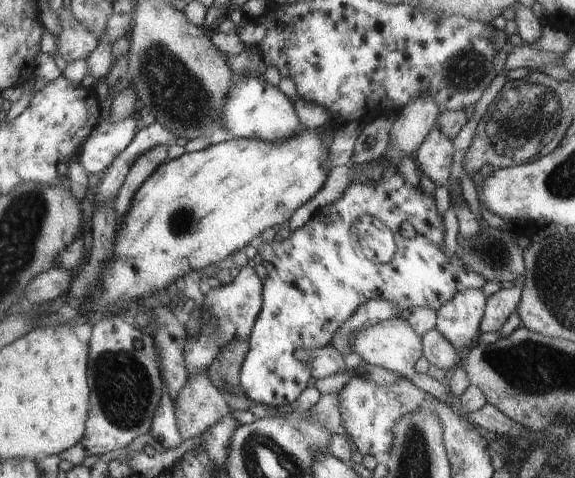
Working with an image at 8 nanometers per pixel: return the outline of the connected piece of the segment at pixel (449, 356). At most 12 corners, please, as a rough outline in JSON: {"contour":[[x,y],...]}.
{"contour":[[436,327],[420,337],[430,365],[448,371],[458,351]]}

